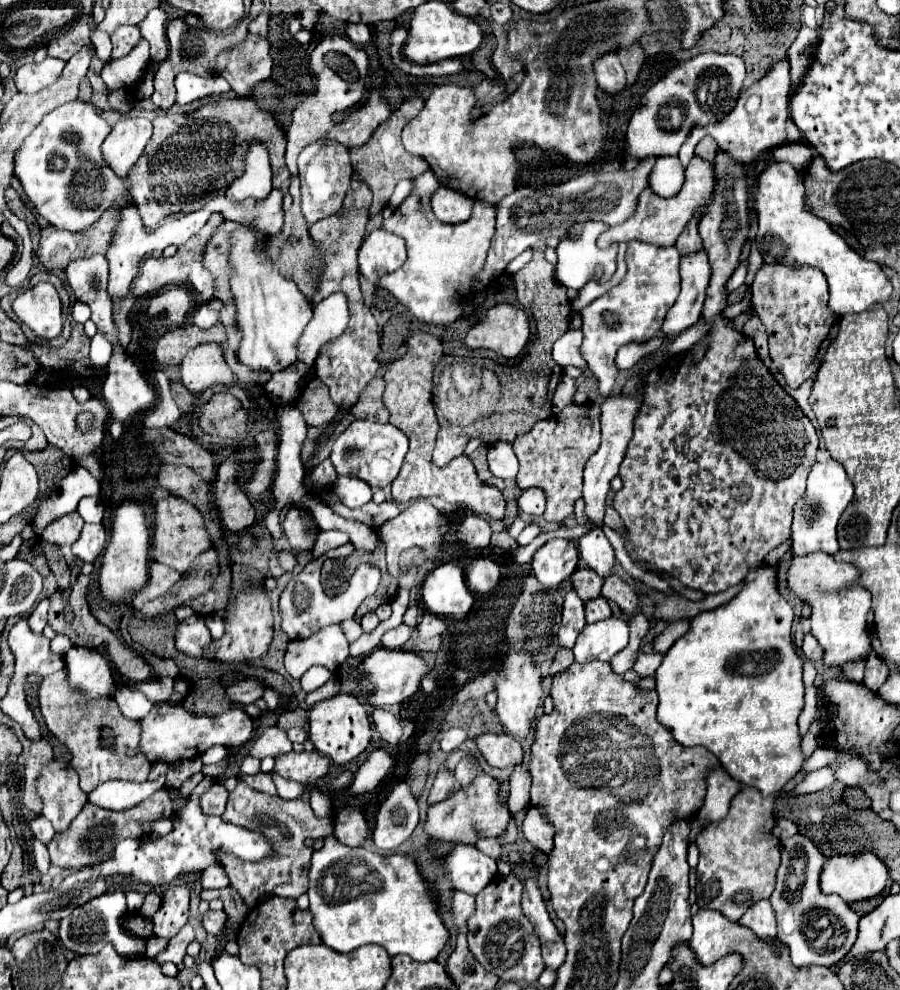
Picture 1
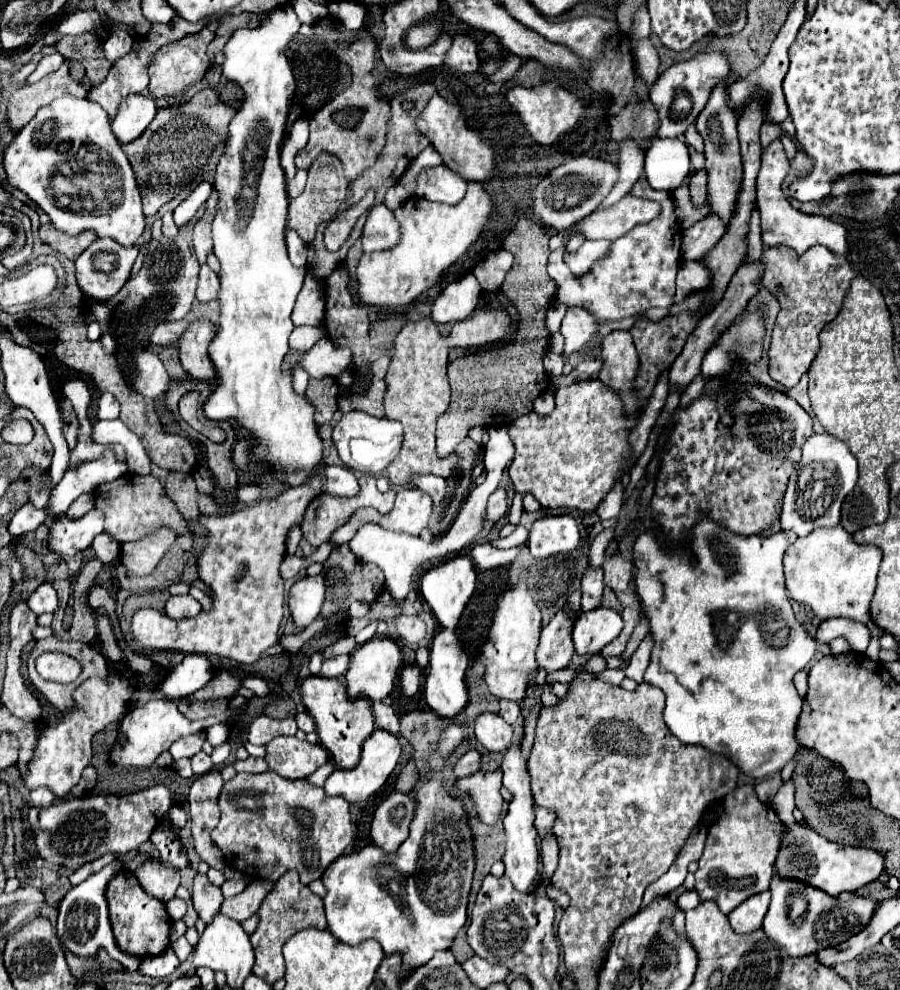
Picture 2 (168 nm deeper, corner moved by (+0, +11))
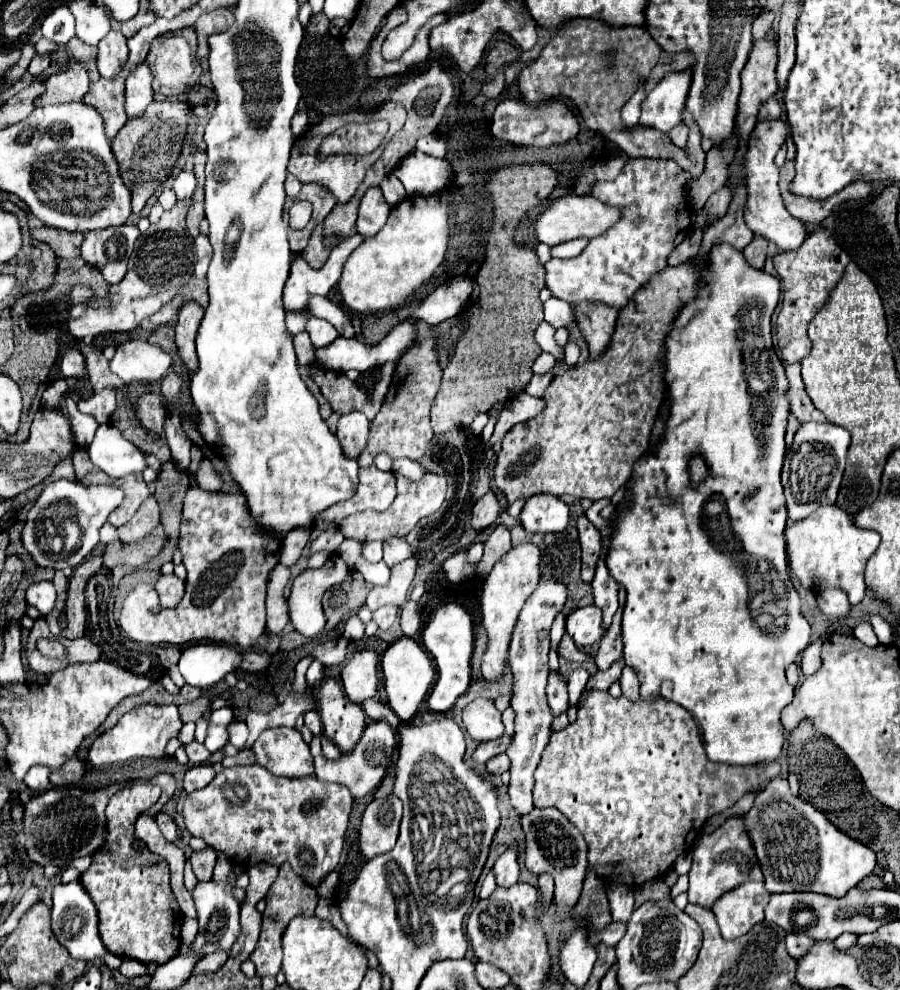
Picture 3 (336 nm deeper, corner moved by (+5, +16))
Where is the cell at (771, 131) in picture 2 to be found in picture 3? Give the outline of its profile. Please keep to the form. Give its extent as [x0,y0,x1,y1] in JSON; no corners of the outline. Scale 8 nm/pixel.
[758,96,782,118]

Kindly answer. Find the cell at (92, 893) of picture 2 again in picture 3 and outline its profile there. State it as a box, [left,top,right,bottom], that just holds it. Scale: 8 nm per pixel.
[52,880,122,970]

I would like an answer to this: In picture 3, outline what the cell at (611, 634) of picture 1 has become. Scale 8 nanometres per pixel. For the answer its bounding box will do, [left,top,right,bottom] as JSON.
[566,606,602,648]

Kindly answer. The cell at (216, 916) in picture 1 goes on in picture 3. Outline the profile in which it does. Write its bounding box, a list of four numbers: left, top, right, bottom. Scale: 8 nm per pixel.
[190,846,218,880]

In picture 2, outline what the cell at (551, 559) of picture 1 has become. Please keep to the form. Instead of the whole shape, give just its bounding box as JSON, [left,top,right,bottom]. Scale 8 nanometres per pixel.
[527,517,579,559]

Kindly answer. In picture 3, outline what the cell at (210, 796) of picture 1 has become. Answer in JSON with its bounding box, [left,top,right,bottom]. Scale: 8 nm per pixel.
[184,764,214,794]

